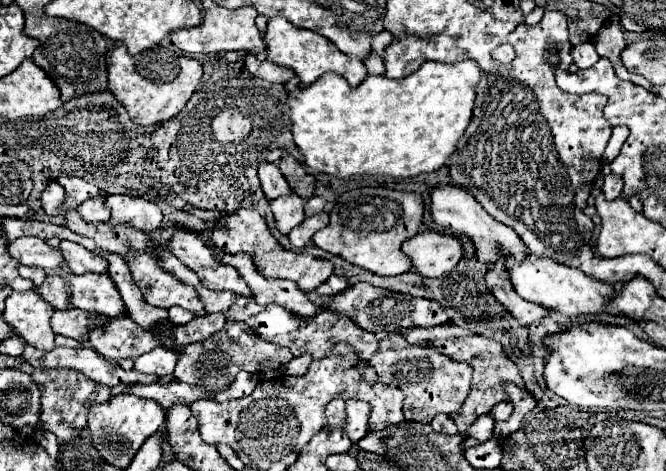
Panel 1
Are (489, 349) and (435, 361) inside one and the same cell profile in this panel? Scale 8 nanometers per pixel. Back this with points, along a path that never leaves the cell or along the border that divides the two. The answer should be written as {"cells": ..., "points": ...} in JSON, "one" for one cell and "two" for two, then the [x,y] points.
{"cells":"two","points":[[405,336],[411,344],[435,345],[435,348],[438,348],[442,353],[446,353],[453,360],[470,364],[474,370],[470,394]]}

